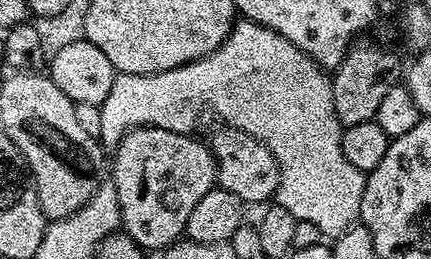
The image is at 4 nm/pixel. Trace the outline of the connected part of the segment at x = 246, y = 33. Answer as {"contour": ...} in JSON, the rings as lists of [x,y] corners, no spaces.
{"contour":[[[237,20],[228,40],[223,41],[215,51],[197,61],[174,67],[170,71],[134,75],[117,73],[110,95],[100,107],[102,115],[102,135],[99,140],[105,146],[120,144],[124,134],[131,129],[141,129],[149,125],[175,133],[188,133],[203,115],[204,109],[213,109],[221,117],[225,126],[241,129],[254,139],[258,139],[274,155],[280,168],[280,186],[276,188],[275,204],[286,207],[294,219],[314,223],[325,238],[341,237],[357,224],[362,203],[362,191],[366,174],[358,171],[342,155],[342,135],[344,129],[334,111],[334,95],[329,74],[306,56],[290,39],[282,39],[269,29],[263,29],[253,21]]]}

